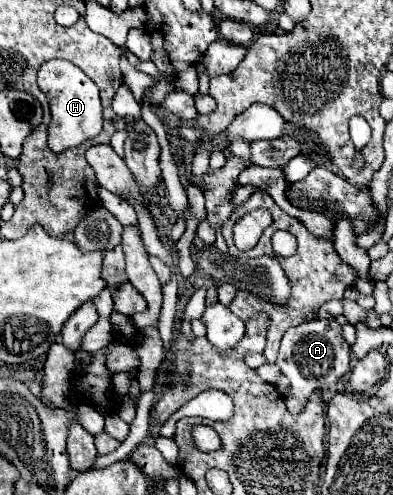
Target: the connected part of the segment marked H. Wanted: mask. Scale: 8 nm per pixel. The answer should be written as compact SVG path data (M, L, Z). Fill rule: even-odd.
M62 59L46 61L38 71L38 87L46 93L52 111L52 121L48 127L48 145L54 153L78 147L102 131L102 105L98 87L76 65Z

